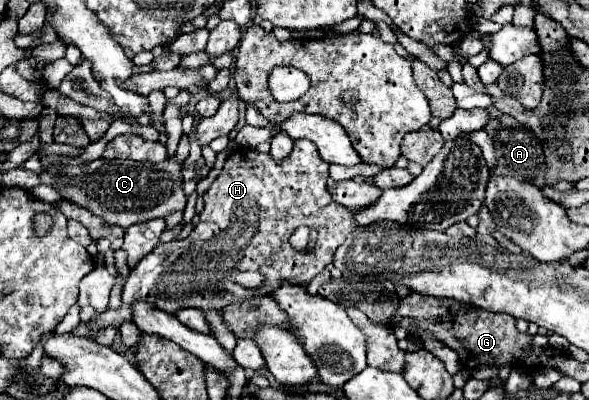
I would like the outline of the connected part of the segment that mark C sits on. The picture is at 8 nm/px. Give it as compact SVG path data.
M96 159L84 165L50 165L46 173L40 175L42 183L52 185L68 201L90 209L94 215L104 219L110 225L120 225L128 229L134 223L144 223L158 217L168 217L170 213L184 211L186 193L182 189L182 165L174 159L162 163L136 163L120 159Z

